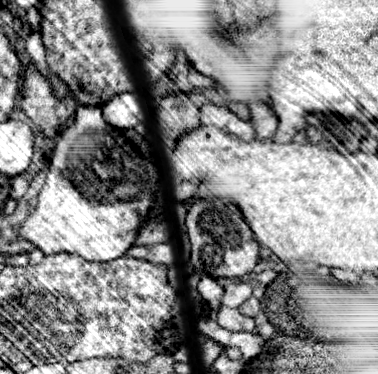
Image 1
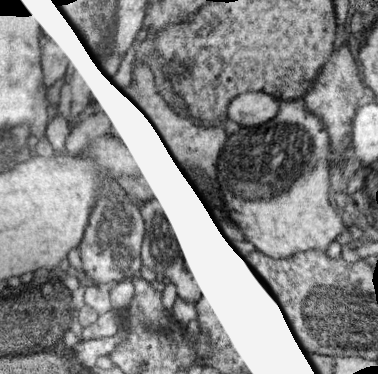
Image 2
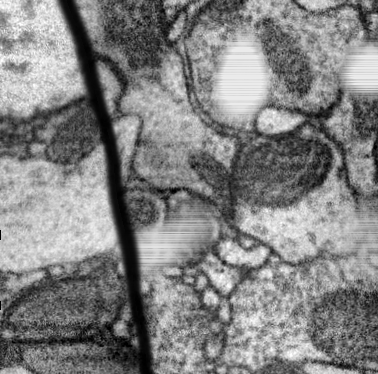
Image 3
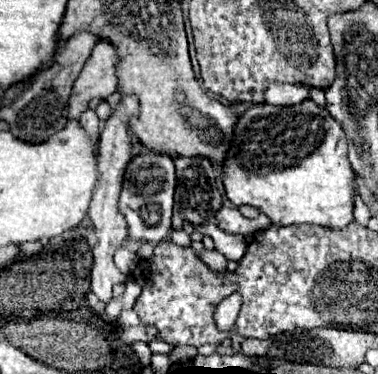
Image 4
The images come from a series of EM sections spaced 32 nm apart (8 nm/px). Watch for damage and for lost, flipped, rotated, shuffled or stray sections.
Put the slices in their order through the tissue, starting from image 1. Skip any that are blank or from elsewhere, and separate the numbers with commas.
1, 2, 3, 4

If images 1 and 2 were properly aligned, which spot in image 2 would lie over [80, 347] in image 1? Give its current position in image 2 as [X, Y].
[313, 340]

